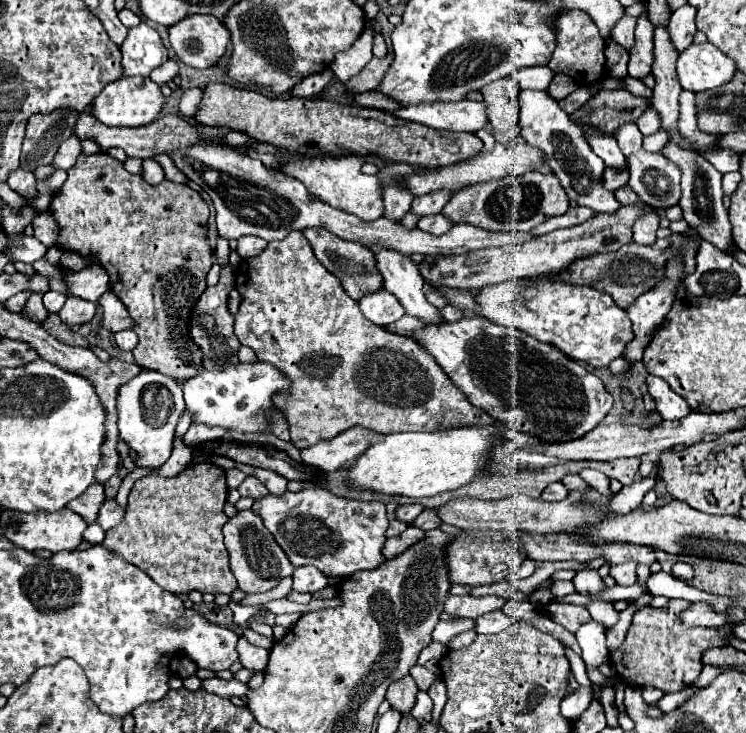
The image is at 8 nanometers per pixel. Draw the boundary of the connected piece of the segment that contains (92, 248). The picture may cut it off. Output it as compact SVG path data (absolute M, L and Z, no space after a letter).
M95 153L95 155L79 155L77 163L67 171L67 181L63 183L63 187L59 189L57 195L53 195L53 201L51 201L51 207L49 207L49 213L55 217L57 221L57 227L59 227L59 237L57 237L57 247L61 249L67 249L67 251L73 251L81 257L87 257L91 259L91 265L99 265L101 269L107 271L109 279L111 279L111 289L119 283L119 299L121 303L127 307L129 311L129 317L133 319L133 331L139 335L139 343L133 351L135 355L135 363L143 369L151 369L151 371L159 371L163 375L169 375L173 377L175 381L179 383L185 383L189 377L195 377L195 373L203 367L203 357L201 357L201 349L199 345L195 345L195 341L189 337L189 325L191 325L191 313L193 313L193 307L197 305L201 293L207 289L207 273L213 265L211 257L213 257L213 251L211 251L211 245L207 241L207 221L209 221L209 207L205 203L205 199L201 197L201 193L197 193L195 189L191 189L189 185L181 185L181 183L173 183L173 181L163 181L159 185L149 185L145 183L145 179L141 175L133 175L129 171L125 171L123 163L109 157L107 153Z

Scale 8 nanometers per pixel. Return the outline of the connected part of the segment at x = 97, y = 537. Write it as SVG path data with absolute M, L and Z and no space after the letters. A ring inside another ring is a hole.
M93 523L93 525L89 525L87 529L85 529L85 541L89 541L89 543L101 543L103 541L103 537L105 537L105 531L97 525L97 523Z

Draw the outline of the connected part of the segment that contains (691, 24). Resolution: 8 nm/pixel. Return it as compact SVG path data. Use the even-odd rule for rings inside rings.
M683 5L675 9L669 19L669 35L673 37L673 45L677 45L679 53L693 43L693 35L697 33L695 15L697 9L693 5Z

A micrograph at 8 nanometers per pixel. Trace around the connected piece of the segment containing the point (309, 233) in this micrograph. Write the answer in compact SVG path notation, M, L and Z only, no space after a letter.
M311 227L311 229L305 229L303 235L307 237L307 241L313 245L313 253L315 257L335 275L341 279L343 283L343 289L349 297L353 299L361 299L361 297L367 297L367 295L373 295L377 291L383 289L383 277L377 269L377 263L375 263L375 257L371 253L369 247L363 247L363 245L357 245L357 243L349 243L333 233L329 233L327 229L321 229L321 227Z

